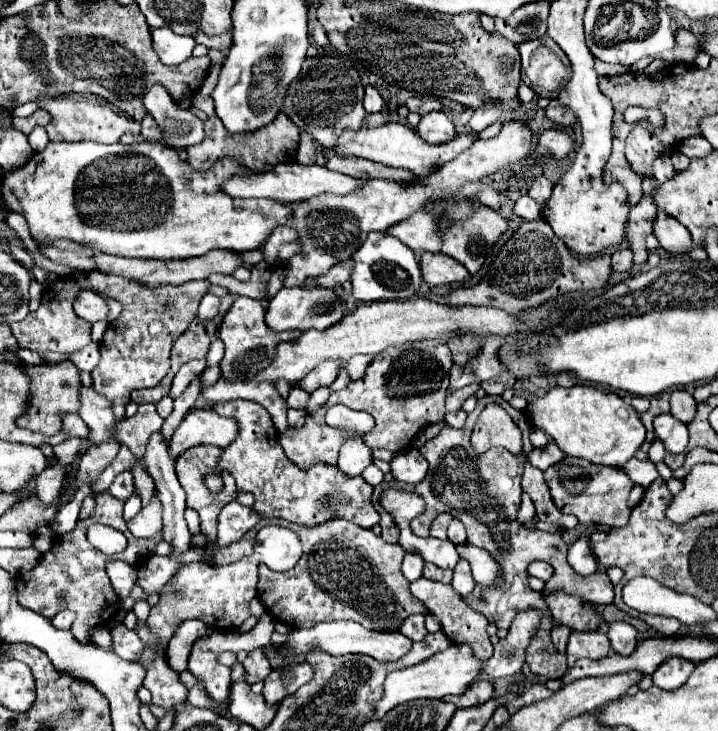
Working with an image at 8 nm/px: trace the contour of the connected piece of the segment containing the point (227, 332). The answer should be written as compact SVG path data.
M238 297L230 307L230 311L224 315L224 321L220 325L220 339L224 341L224 347L226 347L226 353L222 359L222 377L240 381L240 377L248 375L248 371L260 371L260 363L264 361L264 357L272 355L272 347L276 347L276 343L298 339L302 335L302 331L274 333L270 327L266 327L264 315L266 311L262 309L262 303L250 297Z

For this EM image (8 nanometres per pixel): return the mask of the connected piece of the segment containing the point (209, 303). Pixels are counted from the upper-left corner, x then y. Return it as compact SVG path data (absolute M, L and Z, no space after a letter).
M206 293L206 295L202 297L202 301L200 301L200 309L198 309L198 321L208 323L210 319L214 319L214 315L218 313L218 305L220 305L218 297L216 297L216 295L212 295L212 293Z

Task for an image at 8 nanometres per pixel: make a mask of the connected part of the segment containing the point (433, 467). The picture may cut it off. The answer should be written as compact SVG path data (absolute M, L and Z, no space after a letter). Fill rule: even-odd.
M500 397L480 399L478 407L472 413L468 413L468 421L462 429L446 427L434 439L426 441L420 447L420 453L430 463L428 475L424 481L404 489L418 493L426 503L426 511L414 517L410 527L418 537L428 537L430 523L438 513L450 513L464 523L468 533L468 543L490 551L490 555L502 565L502 577L504 577L504 583L500 587L492 591L476 587L472 595L464 597L464 601L472 609L486 615L490 623L514 619L518 613L528 609L540 609L542 621L538 633L534 635L534 647L528 647L526 665L534 675L560 679L560 675L564 675L564 671L568 669L566 653L560 653L550 641L552 619L548 617L544 595L534 593L528 585L528 565L538 559L548 561L554 567L554 577L550 579L550 591L564 591L572 597L580 597L586 603L610 605L614 601L614 585L606 573L594 573L588 577L578 575L566 561L566 543L562 541L560 535L534 535L530 527L522 527L516 521L516 511L520 509L520 499L522 499L520 479L522 479L524 457L516 457L501 447L492 447L476 459L476 453L470 447L470 433L476 421L476 413L480 413L488 403L500 403Z

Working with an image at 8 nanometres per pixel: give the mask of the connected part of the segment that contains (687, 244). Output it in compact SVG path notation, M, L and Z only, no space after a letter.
M658 209L658 215L652 221L652 229L660 245L670 253L686 253L692 247L692 237L688 235L688 229L678 221L672 219L666 211Z

